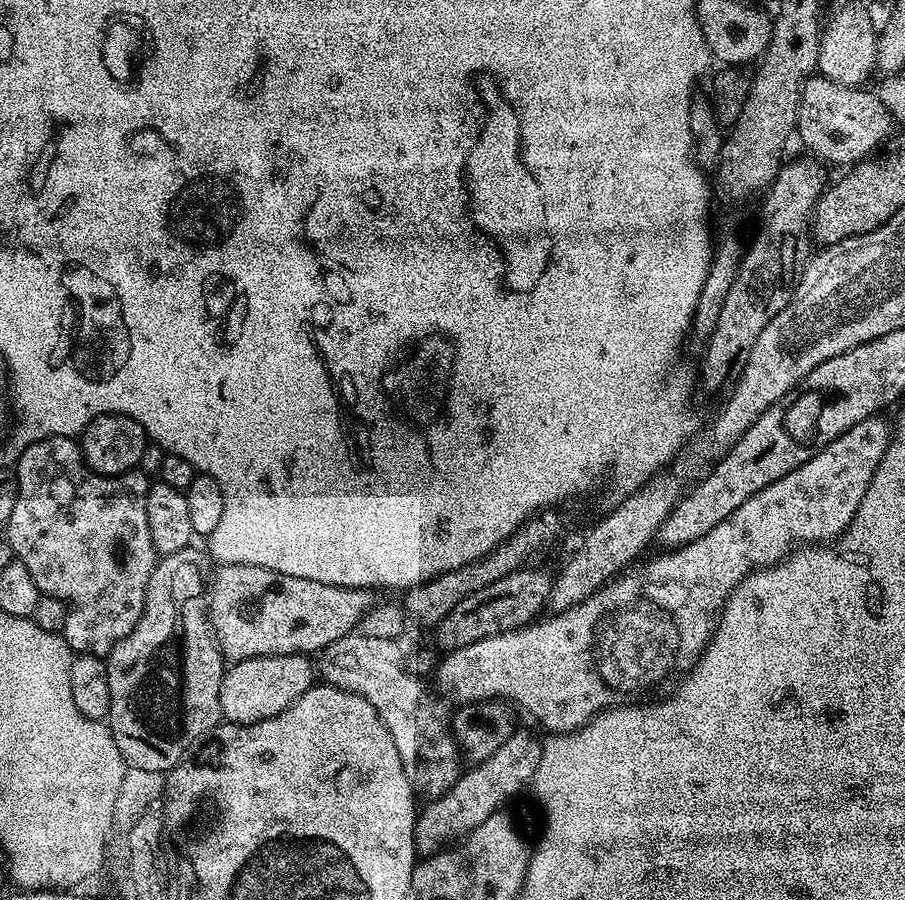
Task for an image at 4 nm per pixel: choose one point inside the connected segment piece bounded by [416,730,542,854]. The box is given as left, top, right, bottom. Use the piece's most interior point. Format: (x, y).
(486, 787)

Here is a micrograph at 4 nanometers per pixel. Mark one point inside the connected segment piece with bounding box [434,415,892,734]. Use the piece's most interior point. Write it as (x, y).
(632, 641)

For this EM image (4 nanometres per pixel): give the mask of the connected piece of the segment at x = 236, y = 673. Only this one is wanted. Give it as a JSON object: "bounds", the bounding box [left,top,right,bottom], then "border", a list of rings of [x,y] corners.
{"bounds":[220,654,314,724],"border":[[[304,654],[255,656],[235,661],[225,671],[220,687],[220,715],[230,724],[257,724],[282,714],[314,683],[314,664]]]}

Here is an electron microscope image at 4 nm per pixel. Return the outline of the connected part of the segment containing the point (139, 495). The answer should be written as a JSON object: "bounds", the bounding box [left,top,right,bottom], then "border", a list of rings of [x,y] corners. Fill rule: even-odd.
{"bounds":[6,436,158,657],"border":[[[51,436],[45,440],[35,440],[29,448],[20,453],[14,464],[14,471],[16,474],[16,501],[6,525],[6,531],[8,531],[6,539],[8,545],[12,547],[13,557],[20,560],[22,566],[26,566],[26,570],[30,570],[30,578],[34,578],[34,586],[38,586],[41,594],[58,598],[68,606],[66,626],[62,635],[73,653],[107,657],[110,649],[123,636],[130,634],[130,630],[134,630],[144,609],[144,595],[146,586],[150,582],[150,574],[158,559],[158,553],[150,538],[150,522],[146,522],[146,494],[150,483],[149,477],[140,470],[123,472],[120,476],[98,474],[84,461],[84,454],[80,451],[79,443],[71,436]]]}

